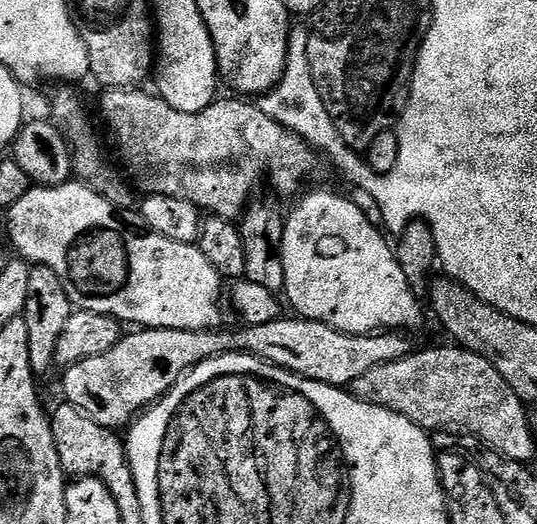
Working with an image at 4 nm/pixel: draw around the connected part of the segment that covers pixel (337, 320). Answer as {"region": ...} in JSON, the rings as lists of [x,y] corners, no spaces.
{"region":[[[314,191],[311,195],[303,194],[301,198],[297,200],[298,208],[295,209],[294,212],[289,212],[288,218],[286,219],[286,228],[284,229],[284,241],[282,242],[282,256],[284,257],[284,281],[286,282],[286,290],[284,292],[285,298],[288,300],[290,298],[290,303],[295,307],[297,314],[301,316],[303,319],[311,319],[312,321],[316,321],[317,323],[323,323],[324,325],[328,325],[332,329],[336,329],[337,331],[343,331],[344,333],[348,333],[349,335],[372,335],[378,332],[381,332],[383,329],[387,331],[402,331],[403,329],[410,329],[406,327],[418,327],[422,323],[422,307],[418,304],[419,296],[415,293],[414,290],[408,285],[408,277],[404,277],[404,269],[400,269],[400,265],[398,264],[398,257],[393,246],[390,247],[386,244],[386,239],[381,235],[380,232],[377,231],[376,228],[373,227],[372,224],[366,220],[366,215],[361,211],[360,208],[357,207],[356,204],[353,203],[350,199],[345,199],[342,195],[337,195],[334,191]]]}

